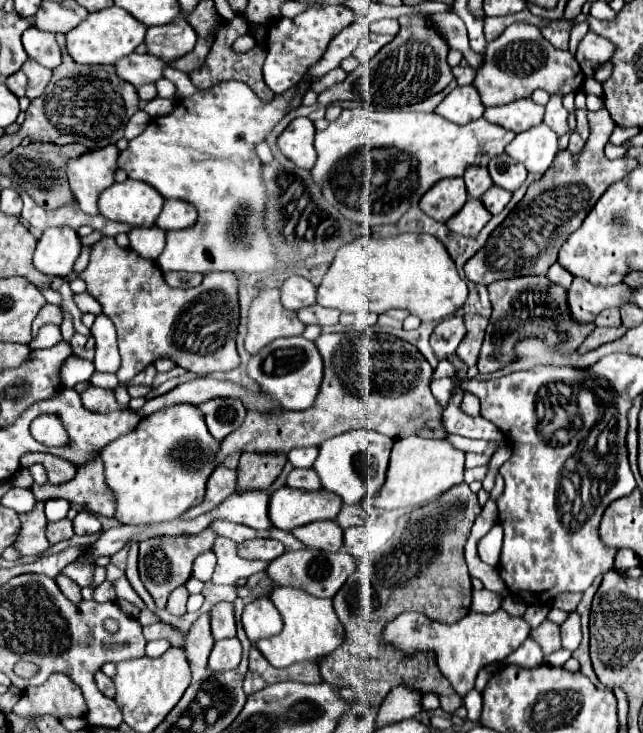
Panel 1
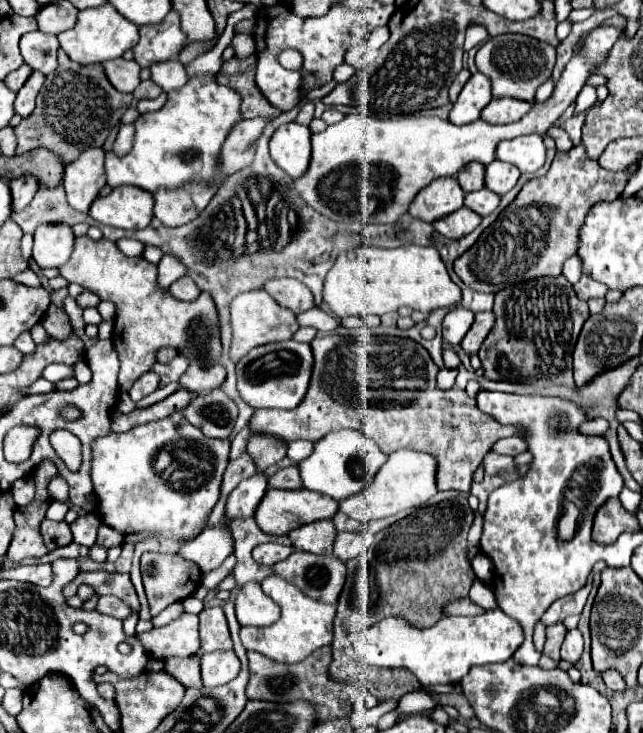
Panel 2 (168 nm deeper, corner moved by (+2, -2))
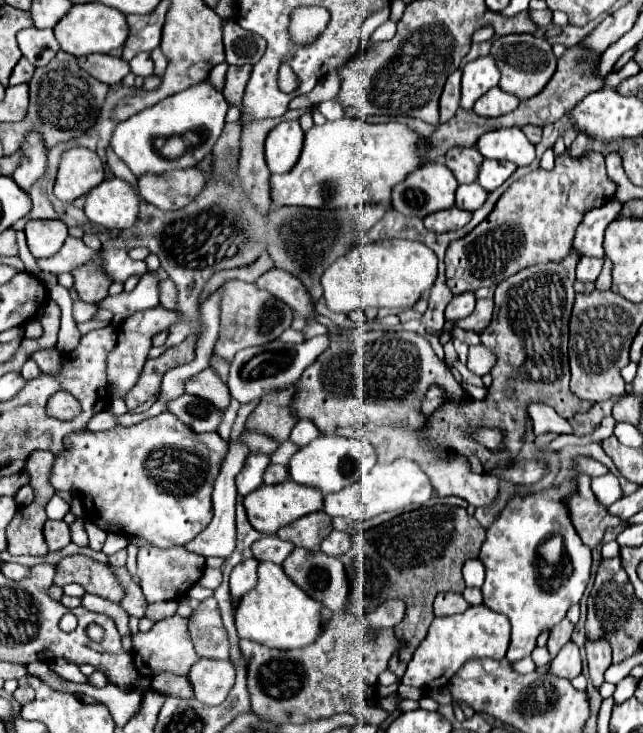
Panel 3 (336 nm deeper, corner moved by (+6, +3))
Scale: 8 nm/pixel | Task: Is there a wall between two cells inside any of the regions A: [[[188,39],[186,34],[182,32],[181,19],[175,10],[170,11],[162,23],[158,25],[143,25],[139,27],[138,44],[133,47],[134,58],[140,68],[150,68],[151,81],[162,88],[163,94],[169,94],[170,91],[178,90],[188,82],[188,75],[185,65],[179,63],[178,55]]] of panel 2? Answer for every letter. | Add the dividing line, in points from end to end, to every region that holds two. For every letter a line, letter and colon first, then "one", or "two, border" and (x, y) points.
A: two, border (176, 58), (170, 58), (164, 62), (156, 62), (149, 67)

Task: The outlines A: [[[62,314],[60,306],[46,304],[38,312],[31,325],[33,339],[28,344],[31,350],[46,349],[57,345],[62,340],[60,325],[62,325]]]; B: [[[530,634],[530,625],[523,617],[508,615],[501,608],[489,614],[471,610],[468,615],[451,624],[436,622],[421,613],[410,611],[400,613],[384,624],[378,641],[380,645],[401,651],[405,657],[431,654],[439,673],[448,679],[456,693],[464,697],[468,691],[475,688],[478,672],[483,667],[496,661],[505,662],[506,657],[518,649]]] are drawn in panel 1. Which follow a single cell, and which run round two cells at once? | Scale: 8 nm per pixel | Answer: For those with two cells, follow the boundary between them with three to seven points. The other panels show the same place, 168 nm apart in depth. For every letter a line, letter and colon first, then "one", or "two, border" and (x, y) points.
A: two, border (58, 326), (47, 323), (37, 332), (35, 337)
B: one

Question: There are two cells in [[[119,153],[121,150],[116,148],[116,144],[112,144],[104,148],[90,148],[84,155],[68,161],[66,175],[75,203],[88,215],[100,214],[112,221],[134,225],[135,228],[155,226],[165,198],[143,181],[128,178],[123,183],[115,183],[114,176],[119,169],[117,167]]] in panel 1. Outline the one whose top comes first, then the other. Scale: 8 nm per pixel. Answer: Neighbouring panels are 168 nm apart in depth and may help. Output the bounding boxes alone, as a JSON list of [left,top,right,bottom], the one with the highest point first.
[[66,144,121,214],[98,179,165,228]]

